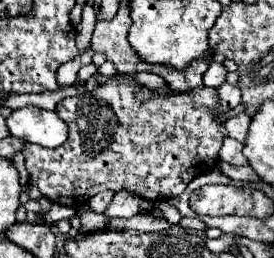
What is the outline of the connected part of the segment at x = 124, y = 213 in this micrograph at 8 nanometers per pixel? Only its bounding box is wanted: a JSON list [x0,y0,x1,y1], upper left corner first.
[103,189,141,219]

